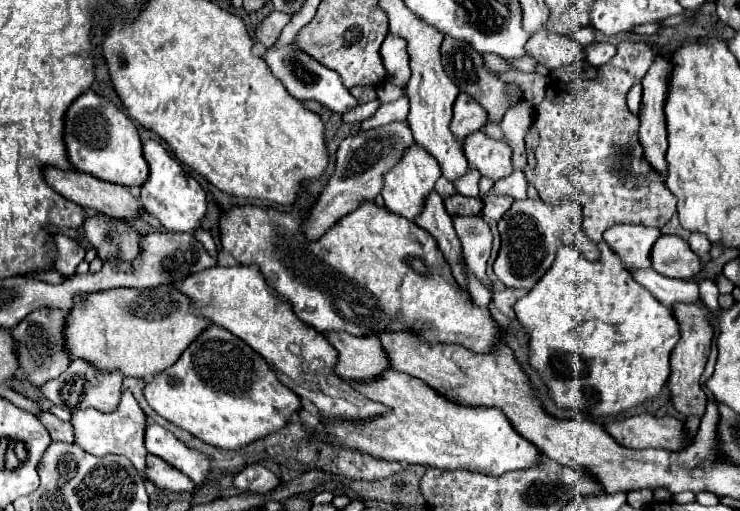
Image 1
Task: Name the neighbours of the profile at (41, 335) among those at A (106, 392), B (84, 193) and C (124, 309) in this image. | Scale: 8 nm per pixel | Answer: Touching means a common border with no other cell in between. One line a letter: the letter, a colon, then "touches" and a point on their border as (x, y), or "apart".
A: touches (57, 376)
B: apart
C: touches (62, 339)

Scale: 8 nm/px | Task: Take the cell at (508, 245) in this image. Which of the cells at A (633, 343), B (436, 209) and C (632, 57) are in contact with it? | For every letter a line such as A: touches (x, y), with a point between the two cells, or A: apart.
A: touches (577, 251)
B: apart
C: touches (580, 210)

